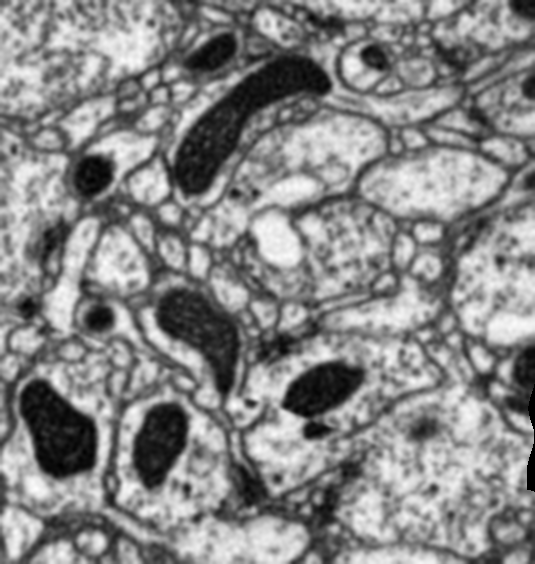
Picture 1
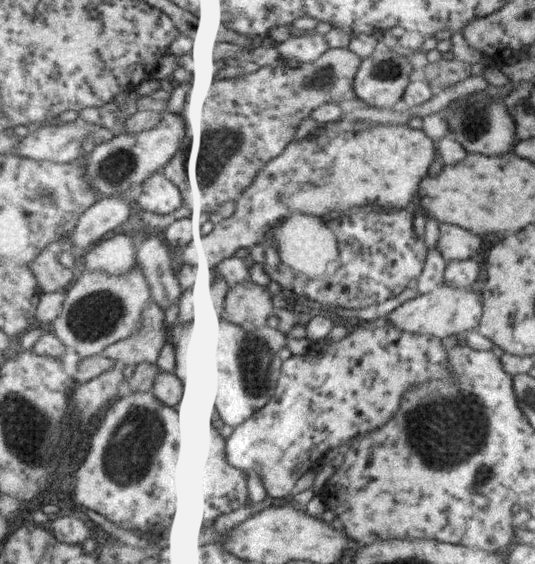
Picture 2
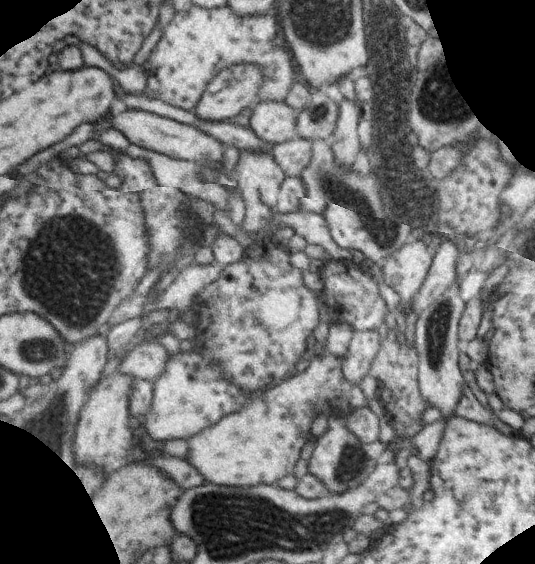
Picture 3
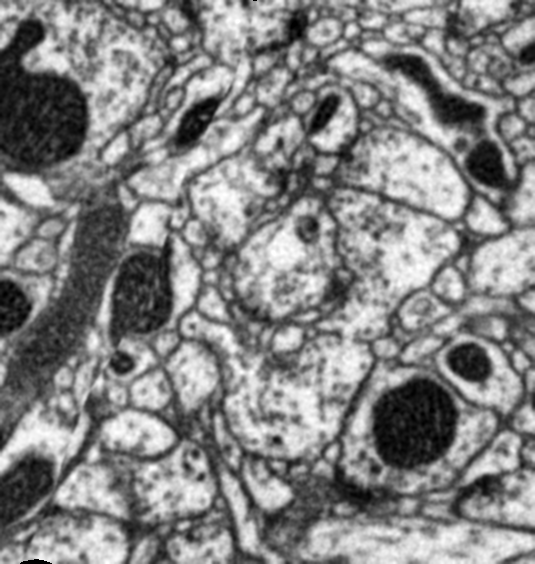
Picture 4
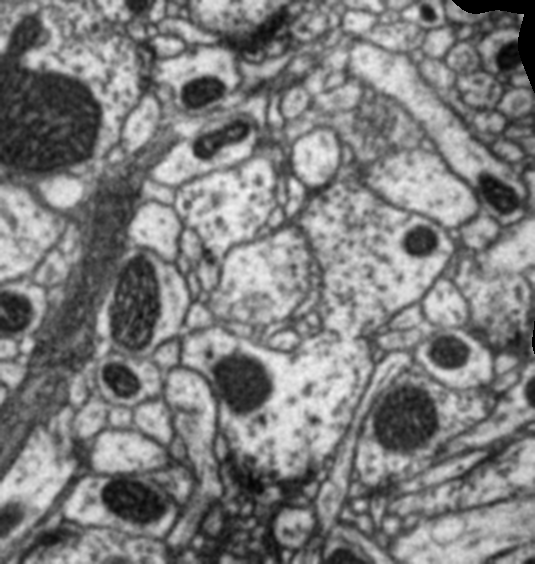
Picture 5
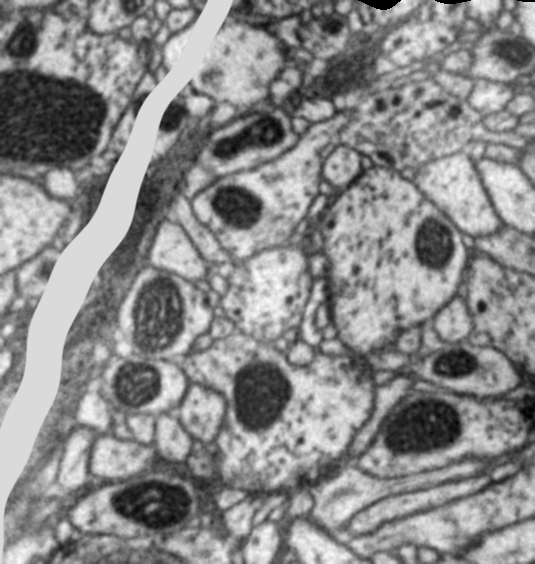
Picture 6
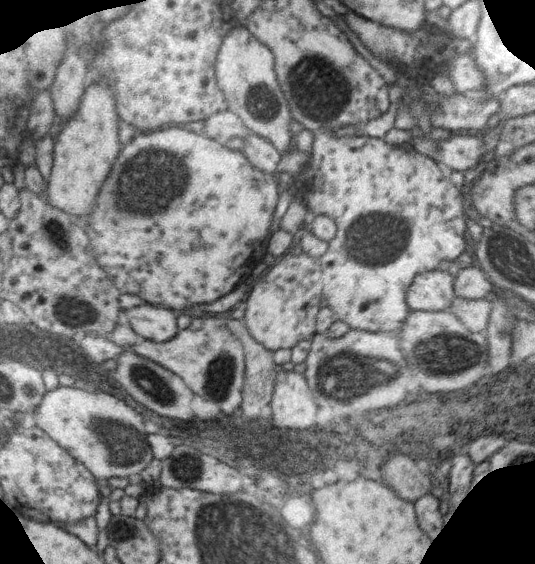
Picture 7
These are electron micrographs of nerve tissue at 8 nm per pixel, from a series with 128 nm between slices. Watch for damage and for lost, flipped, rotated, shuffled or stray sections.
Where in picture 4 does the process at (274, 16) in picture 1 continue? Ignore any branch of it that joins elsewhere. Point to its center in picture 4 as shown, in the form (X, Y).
(464, 123)

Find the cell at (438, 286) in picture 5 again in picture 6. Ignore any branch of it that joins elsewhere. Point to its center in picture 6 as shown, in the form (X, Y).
(452, 324)

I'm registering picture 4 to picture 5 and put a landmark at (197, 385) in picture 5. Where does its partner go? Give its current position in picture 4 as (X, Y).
(199, 368)

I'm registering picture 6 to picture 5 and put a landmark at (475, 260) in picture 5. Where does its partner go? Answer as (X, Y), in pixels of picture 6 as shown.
(484, 265)

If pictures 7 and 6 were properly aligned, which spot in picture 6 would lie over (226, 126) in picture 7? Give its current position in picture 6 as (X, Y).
(445, 330)

